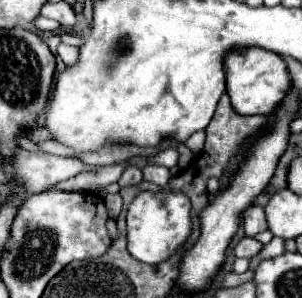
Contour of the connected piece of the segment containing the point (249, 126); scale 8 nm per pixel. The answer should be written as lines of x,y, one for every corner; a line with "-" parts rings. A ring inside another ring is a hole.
224,94
220,98
218,108
214,112
214,118
212,118
212,122
206,128
206,144
204,144
204,150
196,156
196,160
184,169
182,173
179,173
170,180
170,188
172,190
182,190
192,200
192,218
196,218
208,206
208,202
210,202
208,190
206,190
208,178
220,178
224,174
224,170
228,168
230,160
242,148
244,140
250,138
250,136
254,136
256,132
260,132
266,126
268,126
268,118
266,116
242,116
242,114
238,114
232,108
228,94

